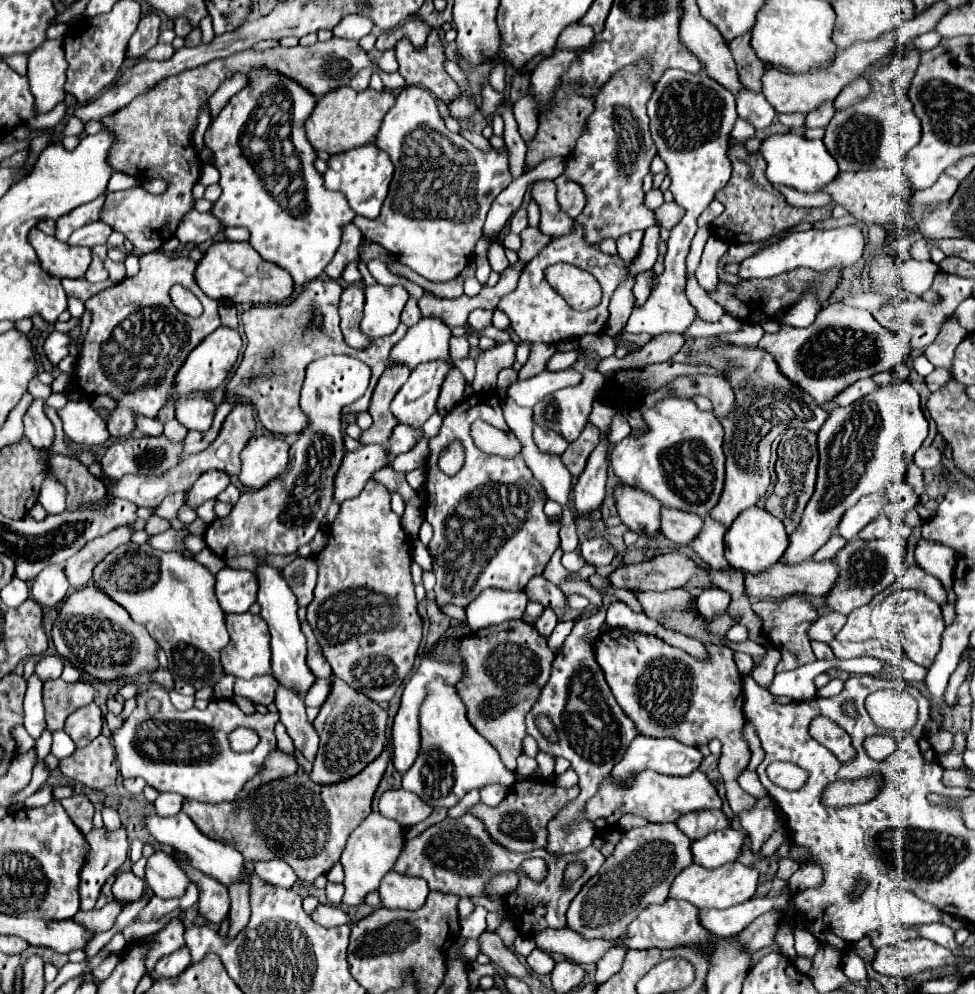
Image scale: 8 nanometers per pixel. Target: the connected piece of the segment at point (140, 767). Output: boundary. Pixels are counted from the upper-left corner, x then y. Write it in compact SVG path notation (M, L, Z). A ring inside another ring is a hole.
M149 686L137 694L137 708L133 714L123 722L123 726L113 732L113 744L117 748L117 762L119 762L119 772L123 778L143 778L151 788L159 792L177 792L189 800L199 800L205 804L221 804L221 802L233 802L241 788L245 786L247 780L251 780L259 770L265 768L265 758L277 750L277 740L275 740L275 724L279 722L279 714L253 714L247 716L241 712L241 708L235 702L229 700L211 700L211 704L205 710L177 710L171 700L169 692L159 688L159 686ZM149 698L161 700L161 712L157 716L147 716L145 702ZM245 726L251 728L259 734L259 744L251 752L233 752L229 746L229 732L235 728Z

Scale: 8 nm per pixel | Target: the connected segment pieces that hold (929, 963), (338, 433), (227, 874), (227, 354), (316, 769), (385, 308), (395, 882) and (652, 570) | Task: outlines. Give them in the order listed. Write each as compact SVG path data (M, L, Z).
M921 938L915 942L899 942L895 946L879 948L873 968L885 976L909 976L953 962L957 962L957 958L951 950Z
M323 356L307 366L303 390L301 390L301 410L307 414L309 424L299 434L297 442L289 448L289 466L279 480L267 484L267 488L261 488L259 492L243 492L239 502L233 506L233 512L227 518L217 518L209 524L205 530L205 542L213 554L219 558L229 558L251 554L255 550L265 550L268 554L293 554L299 546L313 540L317 534L329 506L331 506L331 494L335 488L335 476L343 460L343 426L341 426L341 408L343 404L351 404L359 400L369 384L371 370L349 356Z
M179 812L179 814L169 816L169 818L163 818L163 816L157 816L157 814L143 816L143 826L145 826L145 830L149 830L149 834L157 842L171 846L175 852L185 854L187 860L189 860L189 864L195 870L199 870L199 872L203 872L203 874L219 880L221 884L229 886L231 882L243 878L243 870L245 870L243 868L243 856L235 848L231 848L229 844L215 842L215 840L207 838L205 834L201 834L199 828L193 824L193 820L189 816L185 816L185 812Z
M219 326L211 336L207 336L207 340L203 340L203 344L199 344L199 348L195 348L195 352L191 352L191 356L187 356L187 360L183 362L183 366L175 374L173 392L177 396L189 396L189 394L197 394L197 392L211 394L229 376L233 364L237 362L241 344L243 342L241 342L241 336L237 330Z
M331 676L331 692L323 702L315 722L313 722L321 742L317 756L313 760L311 780L317 784L337 784L357 776L367 764L371 764L385 746L387 730L387 710L377 702L369 700L361 692L343 684L343 680Z
M373 284L365 288L365 318L361 328L373 340L385 334L393 334L399 326L399 316L409 300L409 292L403 284L381 286Z
M389 872L381 880L379 894L381 894L385 908L417 910L425 904L429 888L423 878L407 876L407 874L399 874L399 872Z
M671 552L661 554L649 562L633 564L611 572L609 580L615 588L625 588L631 592L641 590L671 590L683 588L683 584L697 574L697 564L685 554Z

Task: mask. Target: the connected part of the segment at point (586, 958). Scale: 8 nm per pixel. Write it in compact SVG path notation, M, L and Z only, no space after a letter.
M569 928L547 929L535 936L537 948L543 948L551 954L563 954L565 958L577 964L595 964L621 940L587 940Z

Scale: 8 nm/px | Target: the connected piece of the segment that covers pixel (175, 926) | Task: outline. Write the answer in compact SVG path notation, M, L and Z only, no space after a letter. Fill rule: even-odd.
M171 920L167 928L157 932L157 942L155 948L149 952L149 966L153 966L161 956L173 954L175 950L183 948L185 940L181 936L181 920Z

